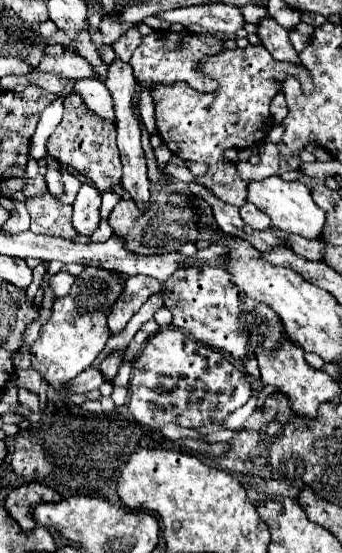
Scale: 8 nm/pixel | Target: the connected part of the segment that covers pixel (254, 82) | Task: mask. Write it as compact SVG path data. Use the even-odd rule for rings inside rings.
M247 45L245 49L227 49L221 51L215 57L208 57L201 63L200 69L207 77L219 81L219 89L215 93L197 93L193 91L187 83L171 83L169 87L161 85L161 87L153 87L153 107L155 107L155 121L157 121L157 131L163 139L163 143L169 147L169 151L183 159L183 161L197 161L197 163L205 163L207 165L207 173L195 177L197 183L205 185L209 191L213 191L213 195L229 205L245 205L247 199L247 181L243 181L235 169L235 165L231 161L225 159L223 151L227 149L249 149L261 141L267 139L267 133L271 131L271 117L269 117L269 103L277 93L277 87L281 85L281 81L287 75L293 75L299 79L301 85L305 85L305 93L313 91L313 83L309 77L309 71L299 65L291 65L291 63L277 63L271 53L263 47L263 45Z

